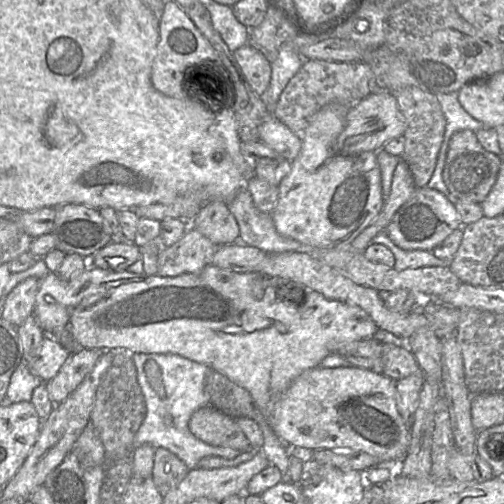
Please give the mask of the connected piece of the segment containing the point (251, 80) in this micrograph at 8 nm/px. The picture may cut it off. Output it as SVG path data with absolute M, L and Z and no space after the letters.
M251 44L241 46L232 52L245 80L257 96L268 88L271 67L264 53Z

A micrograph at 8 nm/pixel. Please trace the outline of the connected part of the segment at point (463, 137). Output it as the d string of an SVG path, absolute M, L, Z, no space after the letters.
M460 130L455 132L448 146L442 177L452 195L462 201L480 204L493 187L503 156L485 150L479 143L475 132Z

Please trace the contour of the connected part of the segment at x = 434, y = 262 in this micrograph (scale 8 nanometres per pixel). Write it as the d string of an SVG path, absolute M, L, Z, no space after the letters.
M385 231L378 233L370 244L382 244L394 255L393 269L403 271L406 269L417 269L430 266L448 266L450 261L439 259L429 250L404 250L395 245Z

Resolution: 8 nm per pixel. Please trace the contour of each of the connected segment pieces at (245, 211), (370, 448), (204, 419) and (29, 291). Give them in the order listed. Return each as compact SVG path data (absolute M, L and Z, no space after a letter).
M241 189L233 200L225 203L228 204L239 227L238 242L266 253L311 251L309 245L281 236L274 226L272 213L257 209L247 189Z
M315 366L302 372L272 405L267 421L287 445L311 450L337 449L368 453L380 461L403 459L411 430L397 409L396 381L355 366Z
M208 406L196 410L189 420L190 432L206 444L230 447L240 452L250 450L250 444L236 420Z
M30 277L19 283L7 296L1 318L19 327L32 315L39 287L38 279Z

